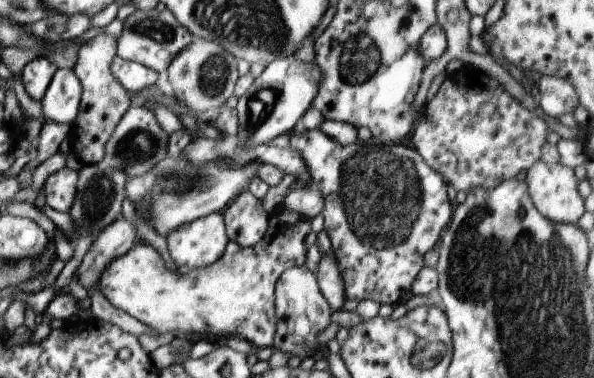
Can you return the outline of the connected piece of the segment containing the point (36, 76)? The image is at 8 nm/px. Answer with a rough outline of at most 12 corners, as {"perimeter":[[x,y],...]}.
{"perimeter":[[47,56],[28,62],[25,90],[42,100],[58,66]]}

